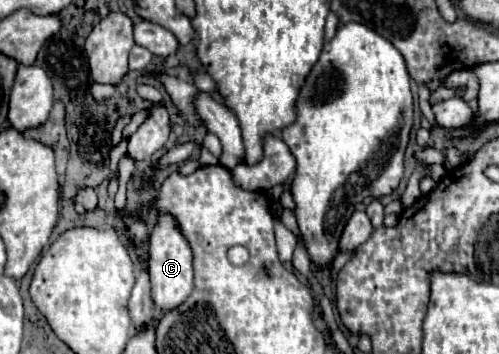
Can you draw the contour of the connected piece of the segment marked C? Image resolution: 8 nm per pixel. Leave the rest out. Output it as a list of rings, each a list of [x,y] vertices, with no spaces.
[[[160,213],[150,235],[150,251],[148,251],[152,299],[154,299],[154,307],[160,313],[178,307],[192,293],[192,259],[194,255],[190,243],[186,241],[176,217],[170,213]]]

